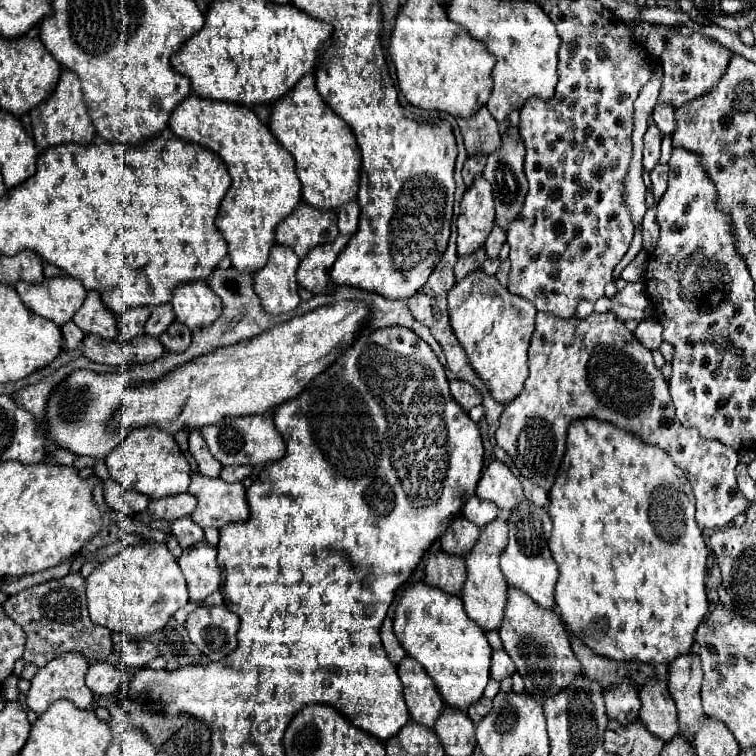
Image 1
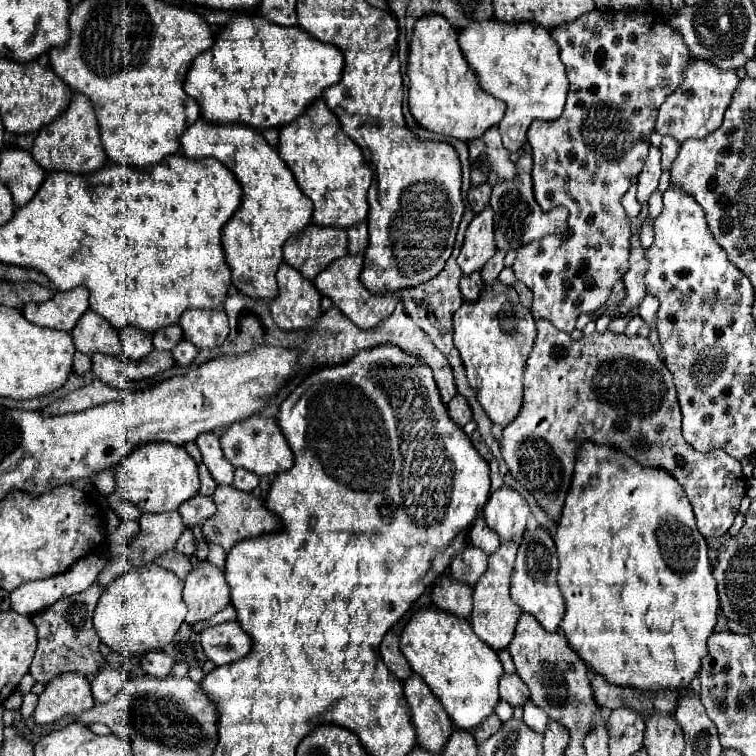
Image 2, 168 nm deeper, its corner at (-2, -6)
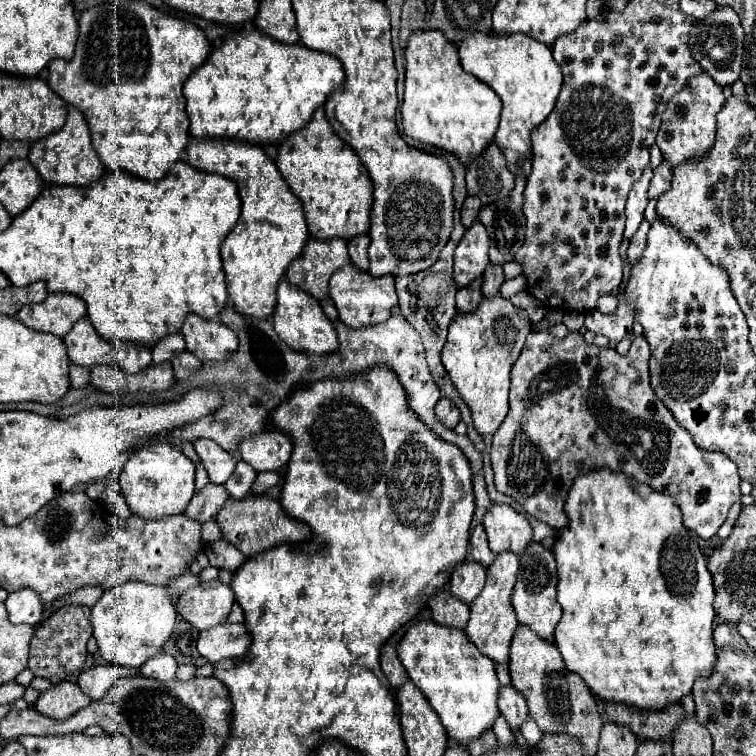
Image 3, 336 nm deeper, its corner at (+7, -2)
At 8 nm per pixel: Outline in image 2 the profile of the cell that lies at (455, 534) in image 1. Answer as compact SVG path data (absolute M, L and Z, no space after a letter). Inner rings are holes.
M465 544L463 550L453 556L449 568L451 568L451 576L471 586L477 582L481 572L485 572L485 564L487 564L485 552L473 544Z

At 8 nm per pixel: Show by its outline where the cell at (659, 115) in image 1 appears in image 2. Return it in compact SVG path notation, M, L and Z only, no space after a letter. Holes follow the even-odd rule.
M663 136L663 142L661 142L661 152L663 152L663 168L671 168L675 156L677 156L677 150L679 150L679 142L673 140L671 136Z

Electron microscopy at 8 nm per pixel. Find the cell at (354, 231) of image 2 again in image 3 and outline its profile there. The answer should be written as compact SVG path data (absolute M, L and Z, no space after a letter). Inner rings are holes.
M362 234L362 236L356 236L348 242L348 252L352 256L352 264L362 270L362 272L368 272L368 244L370 244L370 238L368 234Z

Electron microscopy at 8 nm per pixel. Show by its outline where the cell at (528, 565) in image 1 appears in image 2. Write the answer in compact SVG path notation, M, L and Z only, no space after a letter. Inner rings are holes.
M543 528L525 530L523 540L519 544L515 568L511 574L511 598L515 600L517 606L521 606L523 612L533 614L541 622L541 626L547 628L549 632L557 632L559 622L565 612L565 600L563 600L557 580L555 580L557 568L559 568L559 562L557 562L555 542L553 542L551 534Z

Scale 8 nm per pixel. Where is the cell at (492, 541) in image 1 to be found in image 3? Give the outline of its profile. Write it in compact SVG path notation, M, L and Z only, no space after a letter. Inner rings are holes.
M502 552L500 556L496 556L492 568L486 570L486 586L480 592L480 596L470 604L470 620L468 626L464 628L466 636L472 640L472 644L484 654L488 656L492 662L496 664L508 664L510 662L510 640L518 628L518 620L514 616L514 608L512 608L512 590L514 584L518 580L518 556L512 552Z

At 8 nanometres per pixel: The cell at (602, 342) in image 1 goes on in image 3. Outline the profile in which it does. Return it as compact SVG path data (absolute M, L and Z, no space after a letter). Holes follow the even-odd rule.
M548 330L530 332L520 358L512 366L510 412L492 438L490 462L496 490L512 496L530 516L552 524L556 530L564 530L568 526L564 500L572 482L580 474L608 468L612 472L624 472L656 492L670 494L682 512L684 526L700 538L710 540L724 524L730 506L742 496L738 468L718 452L708 454L696 448L692 436L652 392L648 360L650 346L644 336L634 338L630 352L620 356L614 348L586 344L578 332L570 332L564 339L554 338Z

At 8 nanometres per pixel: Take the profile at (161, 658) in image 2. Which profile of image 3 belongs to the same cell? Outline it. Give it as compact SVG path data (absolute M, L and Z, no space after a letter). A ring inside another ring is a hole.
M160 654L160 656L154 656L154 660L148 660L140 672L146 676L146 678L156 678L156 680L176 680L176 670L178 670L178 662L168 656L168 654Z

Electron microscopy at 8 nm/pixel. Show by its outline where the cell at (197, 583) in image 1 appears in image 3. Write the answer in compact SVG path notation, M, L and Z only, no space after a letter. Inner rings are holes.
M220 580L202 582L186 590L178 604L178 614L184 616L196 630L206 630L228 620L234 604L234 592Z

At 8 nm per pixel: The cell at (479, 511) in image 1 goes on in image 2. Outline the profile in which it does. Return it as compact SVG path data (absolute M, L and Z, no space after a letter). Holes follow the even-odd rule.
M479 518L479 520L473 524L473 528L469 530L469 540L471 540L473 546L483 548L487 554L491 554L491 552L497 548L497 544L499 544L497 532L493 532L493 530L485 524L483 518Z

